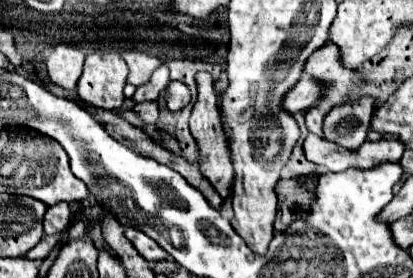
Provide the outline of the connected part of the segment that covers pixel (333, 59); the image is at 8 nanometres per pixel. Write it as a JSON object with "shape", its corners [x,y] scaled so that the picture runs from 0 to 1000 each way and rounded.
{"shape":[[[789,155],[789,162],[780,162],[775,176],[765,176],[765,183],[746,205],[746,219],[741,219],[731,263],[760,277],[760,284],[780,306],[780,349],[775,349],[775,363],[770,363],[765,378],[755,378],[751,392],[741,392],[741,414],[736,414],[746,471],[755,471],[755,478],[765,478],[770,493],[780,493],[780,435],[785,435],[785,414],[789,414],[804,385],[814,385],[814,378],[847,371],[847,363],[852,363],[852,356],[847,356],[847,320],[877,313],[877,306],[886,306],[886,291],[881,291],[881,270],[872,263],[872,248],[843,248],[843,241],[833,241],[828,205],[823,205],[823,176],[818,176],[809,155]]]}

